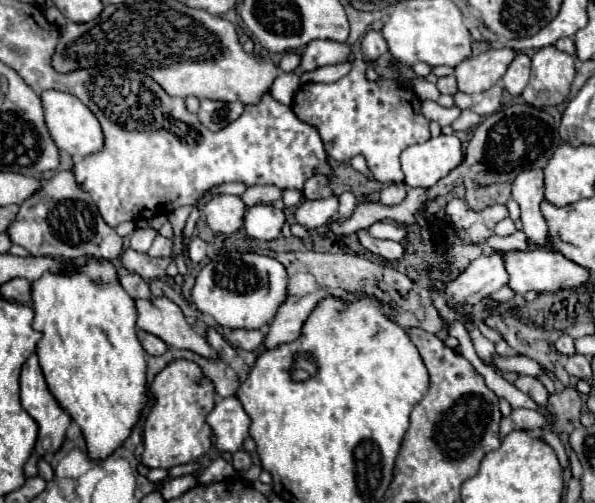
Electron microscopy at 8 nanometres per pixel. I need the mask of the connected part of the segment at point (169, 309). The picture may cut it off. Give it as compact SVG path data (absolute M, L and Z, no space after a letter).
M168 298L136 300L138 328L162 338L172 348L192 350L204 358L218 358L216 350L184 318L182 310Z

